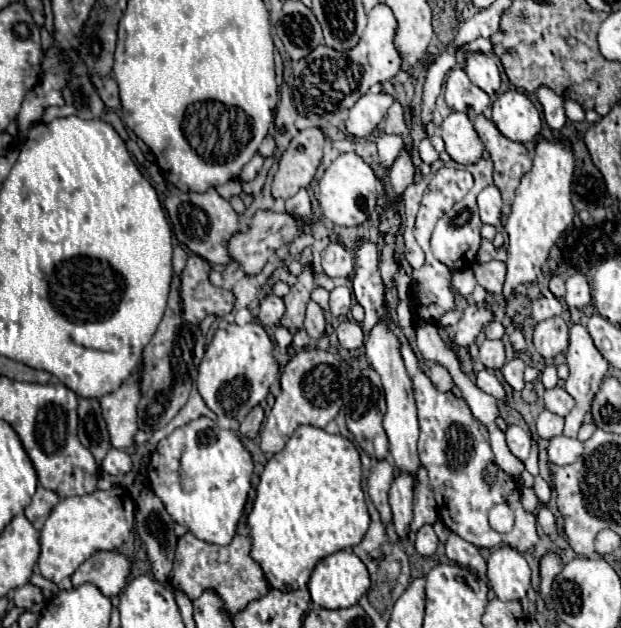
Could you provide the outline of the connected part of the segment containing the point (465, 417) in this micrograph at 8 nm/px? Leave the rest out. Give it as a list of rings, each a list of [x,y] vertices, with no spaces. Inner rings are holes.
[[[395,326],[395,332],[399,332],[399,342],[401,342],[401,356],[405,360],[405,368],[415,384],[415,402],[419,410],[419,426],[421,426],[421,436],[419,436],[419,460],[429,472],[429,482],[431,490],[437,500],[437,508],[441,512],[439,518],[447,524],[451,532],[461,536],[463,540],[479,546],[479,548],[499,548],[503,544],[509,544],[511,548],[517,548],[519,552],[523,550],[533,550],[535,544],[539,542],[537,536],[537,520],[535,516],[527,514],[521,506],[521,494],[517,490],[517,482],[505,474],[503,470],[497,472],[497,484],[487,484],[487,464],[493,462],[493,452],[489,446],[489,436],[487,428],[475,420],[471,414],[469,406],[465,404],[463,398],[457,398],[453,392],[437,392],[431,380],[423,374],[423,370],[417,364],[417,358],[403,336],[401,328]],[[505,502],[513,514],[515,514],[515,528],[507,534],[495,532],[489,522],[487,514],[495,504]]]

